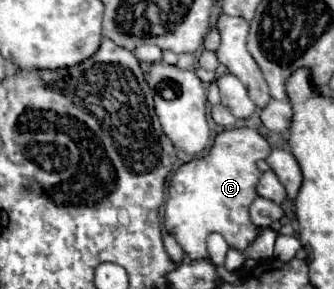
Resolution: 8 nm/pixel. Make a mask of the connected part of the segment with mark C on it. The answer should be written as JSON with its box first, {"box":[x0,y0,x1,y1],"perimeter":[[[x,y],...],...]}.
{"box":[165,127,271,259],"perimeter":[[[251,127],[221,131],[207,157],[183,163],[169,183],[169,199],[165,205],[165,229],[177,239],[183,251],[193,259],[209,257],[207,237],[221,233],[233,249],[245,249],[257,239],[257,227],[249,219],[249,205],[257,197],[255,185],[261,177],[257,161],[271,153],[271,145]]]}

